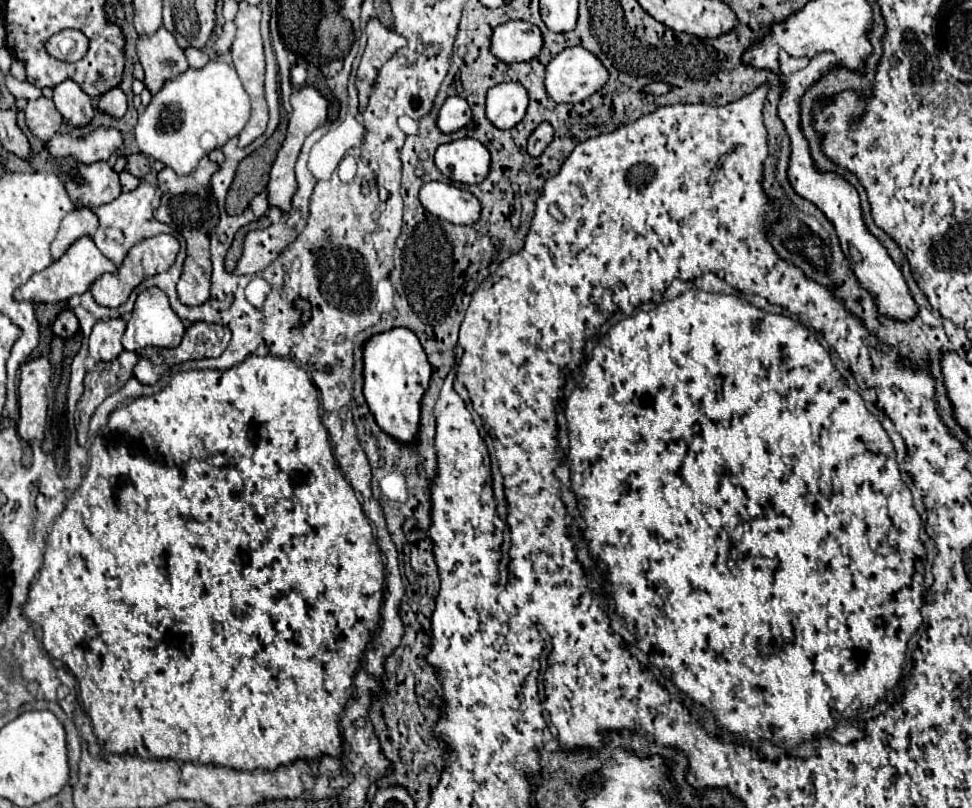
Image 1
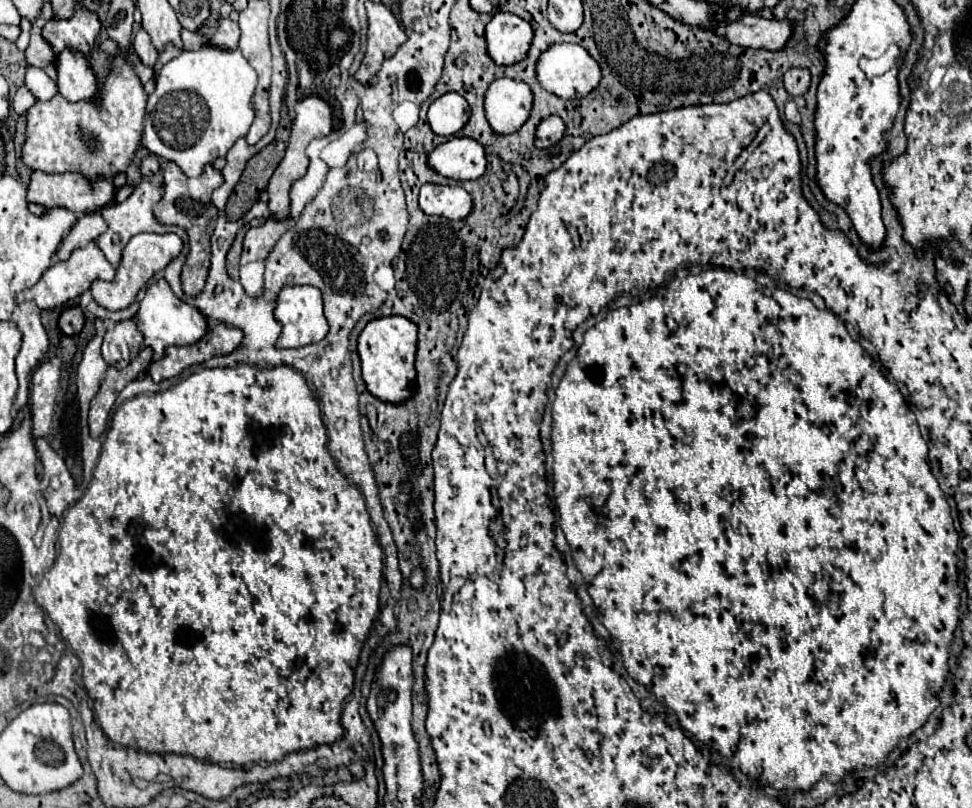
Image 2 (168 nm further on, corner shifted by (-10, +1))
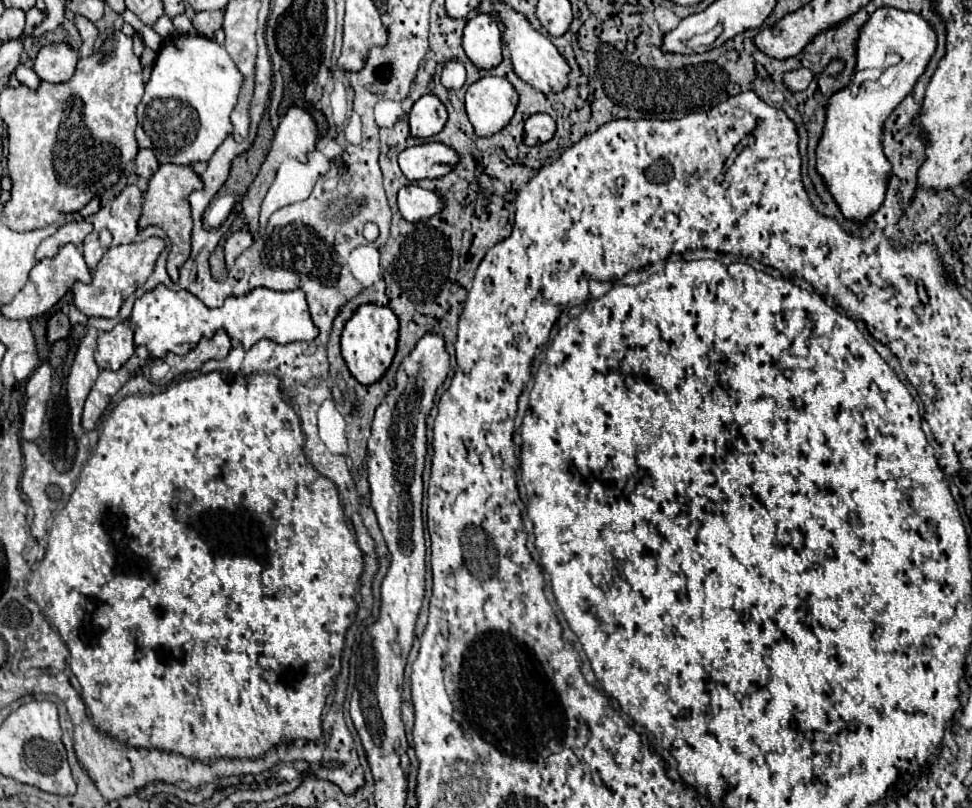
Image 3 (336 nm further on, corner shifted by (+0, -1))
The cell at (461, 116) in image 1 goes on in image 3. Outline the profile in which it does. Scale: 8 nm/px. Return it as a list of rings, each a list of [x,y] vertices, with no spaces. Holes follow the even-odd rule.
[[[423,95],[409,111],[409,133],[419,139],[437,135],[447,121],[447,111],[435,95]]]

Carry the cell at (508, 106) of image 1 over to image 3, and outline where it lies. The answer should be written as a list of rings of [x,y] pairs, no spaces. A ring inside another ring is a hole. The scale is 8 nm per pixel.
[[[485,75],[465,91],[465,109],[477,137],[491,137],[501,131],[517,107],[517,91],[509,81]]]

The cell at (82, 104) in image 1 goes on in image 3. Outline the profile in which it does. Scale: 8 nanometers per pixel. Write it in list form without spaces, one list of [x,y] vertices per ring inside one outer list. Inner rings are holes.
[[[51,43],[41,47],[35,57],[33,69],[43,81],[63,83],[73,77],[77,61],[79,53],[69,43]]]

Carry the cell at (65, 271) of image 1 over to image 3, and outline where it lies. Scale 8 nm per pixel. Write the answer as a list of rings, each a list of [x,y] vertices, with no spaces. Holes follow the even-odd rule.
[[[63,245],[53,259],[43,259],[31,269],[27,285],[15,295],[15,299],[9,305],[5,305],[1,309],[1,313],[7,319],[33,319],[33,317],[39,317],[39,315],[47,313],[71,289],[71,285],[75,281],[89,283],[91,281],[91,271],[85,265],[85,259],[83,259],[81,251],[75,245]]]

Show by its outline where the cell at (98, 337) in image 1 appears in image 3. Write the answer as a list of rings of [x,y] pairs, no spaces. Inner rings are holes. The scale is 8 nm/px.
[[[119,323],[115,329],[99,335],[95,361],[101,369],[117,371],[133,355],[133,351],[135,351],[133,331],[125,323]]]

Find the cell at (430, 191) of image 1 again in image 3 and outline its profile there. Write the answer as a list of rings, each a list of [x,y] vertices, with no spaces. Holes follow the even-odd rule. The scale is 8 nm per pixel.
[[[407,185],[407,187],[401,187],[397,193],[397,207],[405,221],[417,223],[439,213],[443,207],[443,201],[433,191],[421,189],[417,185]]]

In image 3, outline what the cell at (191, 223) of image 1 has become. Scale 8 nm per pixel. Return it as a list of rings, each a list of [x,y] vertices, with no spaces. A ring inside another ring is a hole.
[[[161,165],[157,169],[157,173],[149,179],[147,191],[143,193],[143,211],[141,211],[141,219],[139,219],[139,229],[145,229],[149,225],[157,225],[161,227],[169,239],[171,239],[171,251],[169,251],[169,263],[167,263],[167,273],[171,277],[171,281],[179,279],[179,267],[183,265],[183,261],[189,257],[189,237],[191,237],[191,209],[189,209],[189,193],[197,191],[203,187],[201,177],[185,165]]]

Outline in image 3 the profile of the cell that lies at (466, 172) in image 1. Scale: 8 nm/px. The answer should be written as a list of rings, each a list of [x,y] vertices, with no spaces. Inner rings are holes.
[[[423,143],[401,151],[397,161],[409,181],[437,179],[457,165],[457,153],[443,143]]]

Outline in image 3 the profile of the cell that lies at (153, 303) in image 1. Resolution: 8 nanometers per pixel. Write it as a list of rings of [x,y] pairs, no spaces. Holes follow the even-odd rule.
[[[157,285],[135,301],[129,327],[135,333],[135,345],[145,345],[155,359],[163,359],[169,351],[185,355],[203,337],[213,337],[217,329],[225,329],[233,345],[241,343],[245,349],[251,349],[259,339],[271,339],[283,345],[293,341],[313,341],[319,333],[309,317],[309,307],[301,289],[271,291],[265,287],[253,289],[241,297],[231,295],[225,299],[223,307],[209,309],[185,289],[173,291],[165,285]]]

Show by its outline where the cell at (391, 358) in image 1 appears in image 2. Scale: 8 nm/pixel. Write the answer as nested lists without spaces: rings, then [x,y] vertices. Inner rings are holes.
[[[393,315],[367,323],[363,333],[359,335],[357,351],[361,357],[361,369],[365,373],[363,379],[371,395],[391,405],[403,405],[413,395],[411,383],[415,383],[417,379],[417,371],[415,371],[417,327],[413,321]]]

